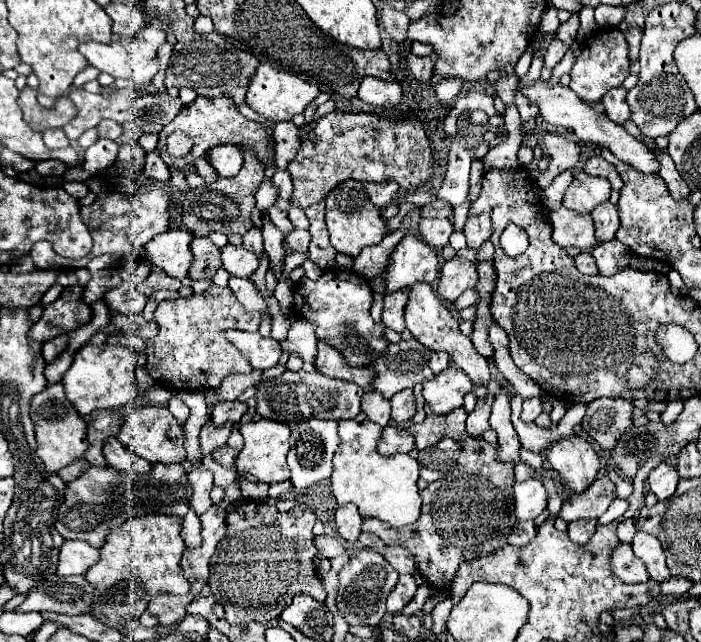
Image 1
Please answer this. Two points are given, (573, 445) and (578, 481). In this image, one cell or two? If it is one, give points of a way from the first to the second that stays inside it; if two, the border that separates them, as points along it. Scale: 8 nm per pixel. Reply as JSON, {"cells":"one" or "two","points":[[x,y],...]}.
{"cells":"one","points":[[573,463]]}

